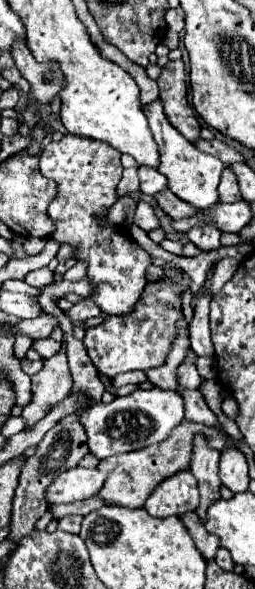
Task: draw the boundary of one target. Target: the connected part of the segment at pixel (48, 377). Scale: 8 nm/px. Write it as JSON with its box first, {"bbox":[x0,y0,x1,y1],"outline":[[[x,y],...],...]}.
{"bbox":[23,336,73,428],"outline":[[[63,336],[62,348],[45,360],[45,366],[41,372],[31,376],[33,388],[31,388],[31,402],[23,408],[23,422],[25,428],[33,428],[39,420],[43,420],[63,398],[69,396],[73,380],[69,372],[66,348],[66,336]]]}

